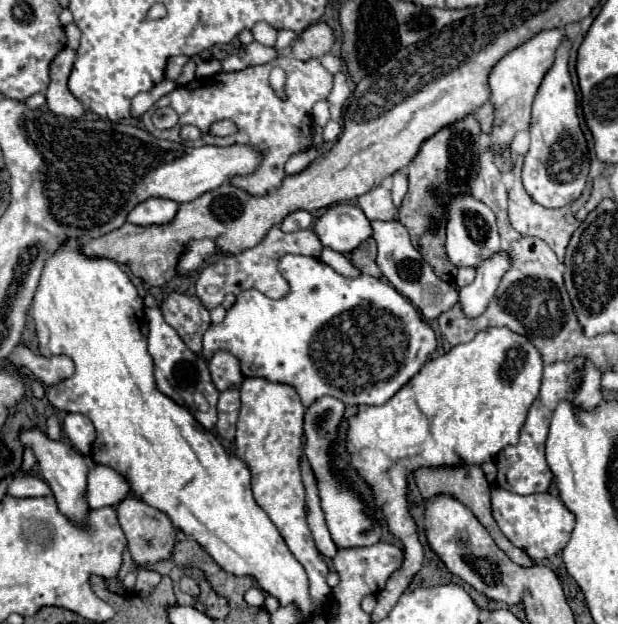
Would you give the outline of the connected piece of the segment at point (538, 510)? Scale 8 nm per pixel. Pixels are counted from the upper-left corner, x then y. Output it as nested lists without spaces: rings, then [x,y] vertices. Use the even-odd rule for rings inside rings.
[[[491,487],[491,505],[493,505],[493,517],[499,529],[505,533],[505,537],[535,561],[543,561],[559,553],[567,545],[575,525],[573,513],[561,503],[559,497],[551,493],[517,495],[501,487]]]

